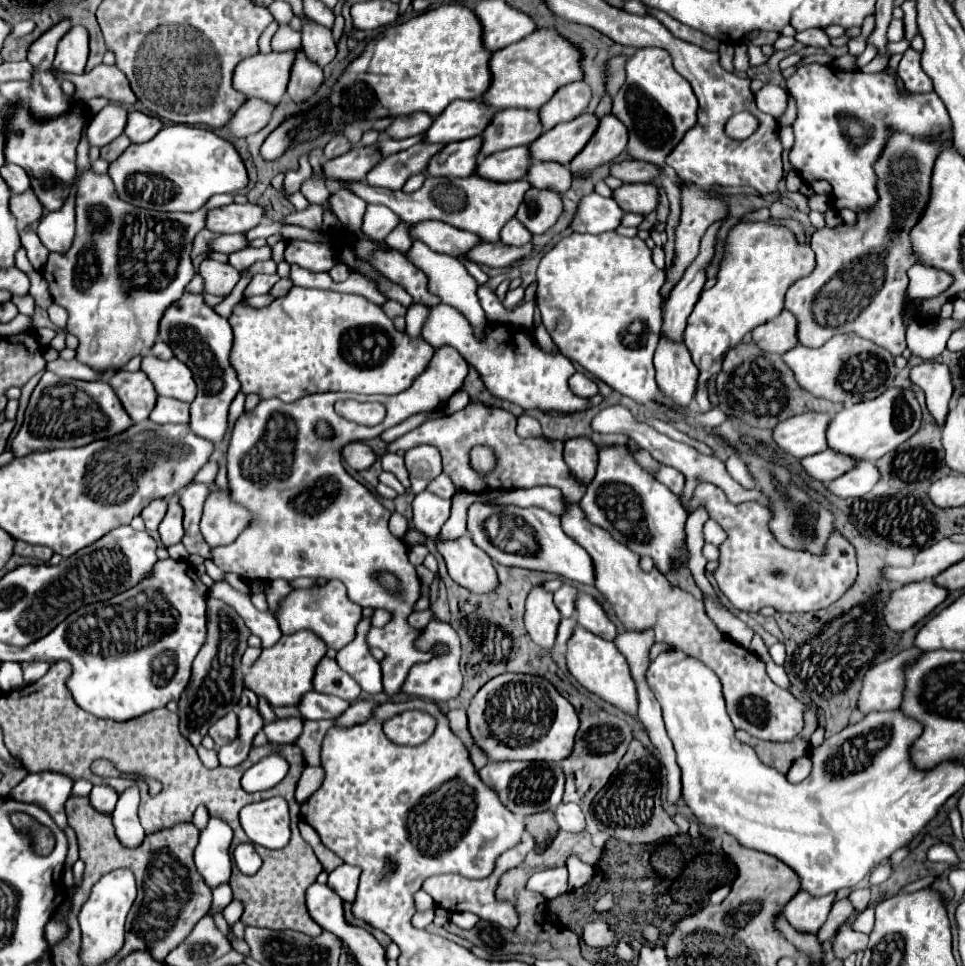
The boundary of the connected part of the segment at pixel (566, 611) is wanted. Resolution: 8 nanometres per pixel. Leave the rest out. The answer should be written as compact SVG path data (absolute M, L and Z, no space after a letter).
M564 584L560 590L554 592L554 604L558 606L562 618L570 618L574 616L574 598L576 598L578 590L570 584Z

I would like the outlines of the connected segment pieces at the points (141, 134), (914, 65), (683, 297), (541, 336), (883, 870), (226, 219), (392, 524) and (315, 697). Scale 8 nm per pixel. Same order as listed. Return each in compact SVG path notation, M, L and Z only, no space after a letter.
M128 112L124 134L130 138L132 144L142 144L146 140L152 140L160 128L162 122L156 116L146 116L142 112Z
M908 48L900 60L896 74L902 78L906 90L910 92L932 92L932 80L920 66L920 52Z
M714 222L700 244L700 254L696 256L696 260L686 268L684 276L680 278L680 282L670 290L670 296L664 304L664 324L662 324L662 336L668 338L670 342L678 342L682 344L684 340L684 328L686 328L686 320L702 292L702 286L706 282L706 276L702 274L702 266L706 266L706 262L710 262L712 254L714 254L714 238L716 238L716 230L718 230L718 222Z
M536 326L536 328L534 328L534 337L546 352L559 352L558 346L552 342L552 338L550 338L550 334L544 330L544 326Z
M888 859L888 861L885 864L880 864L872 870L869 879L870 885L880 885L881 883L886 881L891 874L891 860Z
M228 204L212 208L206 214L206 228L214 230L250 230L262 222L264 210L258 204Z
M393 512L389 520L389 530L394 536L403 538L408 530L407 519L398 512Z
M306 692L298 704L298 710L304 718L308 720L322 720L322 718L336 718L342 712L346 712L350 704L342 702L336 696L328 696L328 694L320 694L320 692Z

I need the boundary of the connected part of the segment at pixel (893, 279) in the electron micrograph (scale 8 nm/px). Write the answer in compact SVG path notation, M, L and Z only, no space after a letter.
M894 134L886 144L880 160L876 162L880 200L874 212L870 212L870 216L858 214L858 222L854 226L844 224L838 228L824 228L814 232L810 246L816 252L816 268L808 278L802 278L794 286L790 286L784 304L784 308L792 312L798 320L798 344L806 348L820 348L836 334L856 334L864 340L874 342L880 348L886 348L892 356L902 356L902 352L906 350L906 338L900 310L908 284L906 270L916 264L910 252L908 232L928 202L932 166L940 152L940 142L944 138L946 134L938 140L920 140L910 138L908 134Z

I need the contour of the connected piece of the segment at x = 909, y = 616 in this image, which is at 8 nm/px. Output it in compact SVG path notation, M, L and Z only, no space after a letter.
M932 580L904 584L890 594L882 614L890 630L904 632L928 616L938 604L944 602L946 596L948 590L934 586Z

